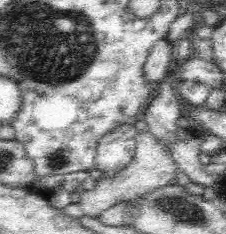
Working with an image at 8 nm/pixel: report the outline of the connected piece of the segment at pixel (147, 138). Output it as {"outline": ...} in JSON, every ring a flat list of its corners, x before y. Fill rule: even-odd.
{"outline":[[149,132,136,134,136,148,134,156,131,158,131,163,115,175,109,177,98,176,95,188,93,190,85,190,80,194,79,207,81,212,83,212,82,216,97,218,97,216,103,214,105,210,109,210,115,204,128,202,137,198,137,196,141,196,141,194,145,194,145,192,175,183,178,170,172,155,165,152,164,146,155,136]]}

